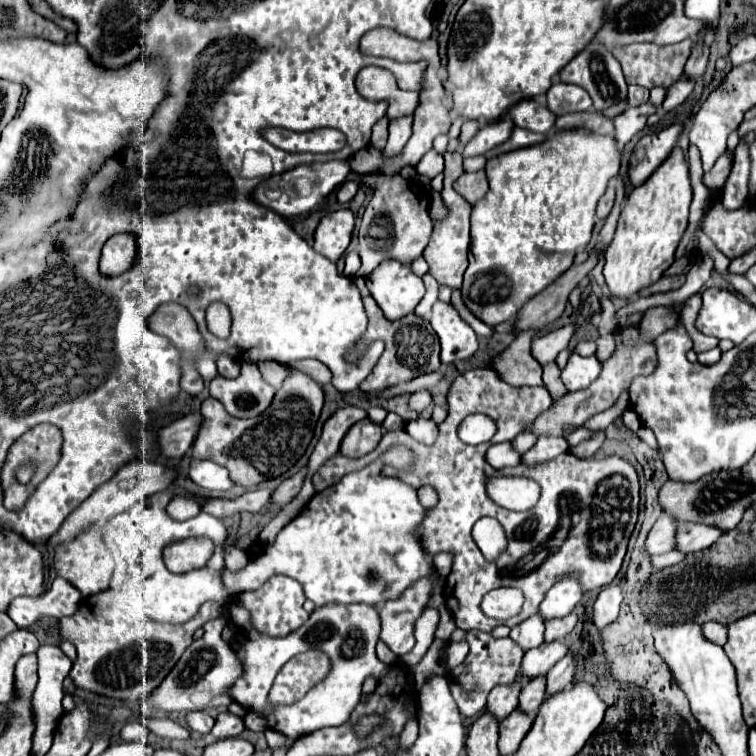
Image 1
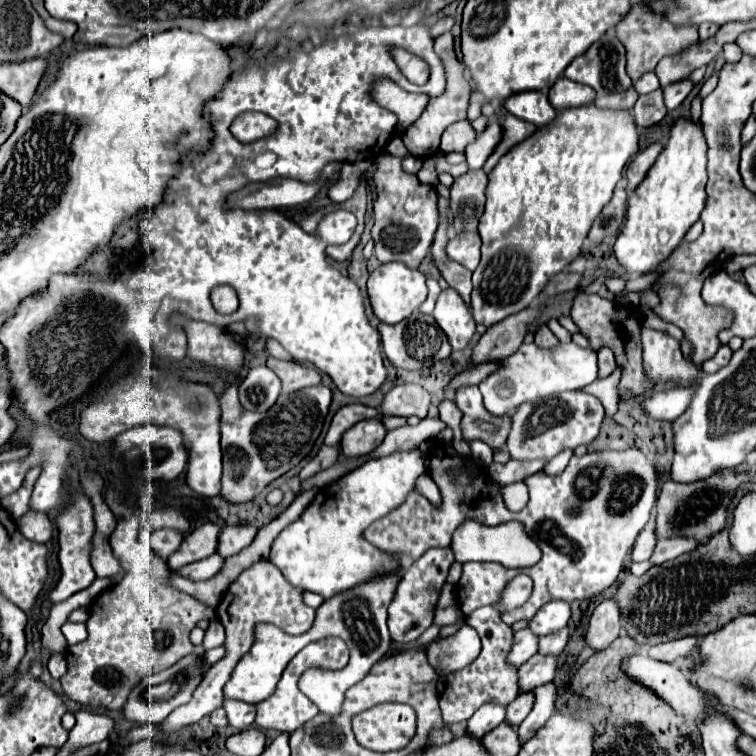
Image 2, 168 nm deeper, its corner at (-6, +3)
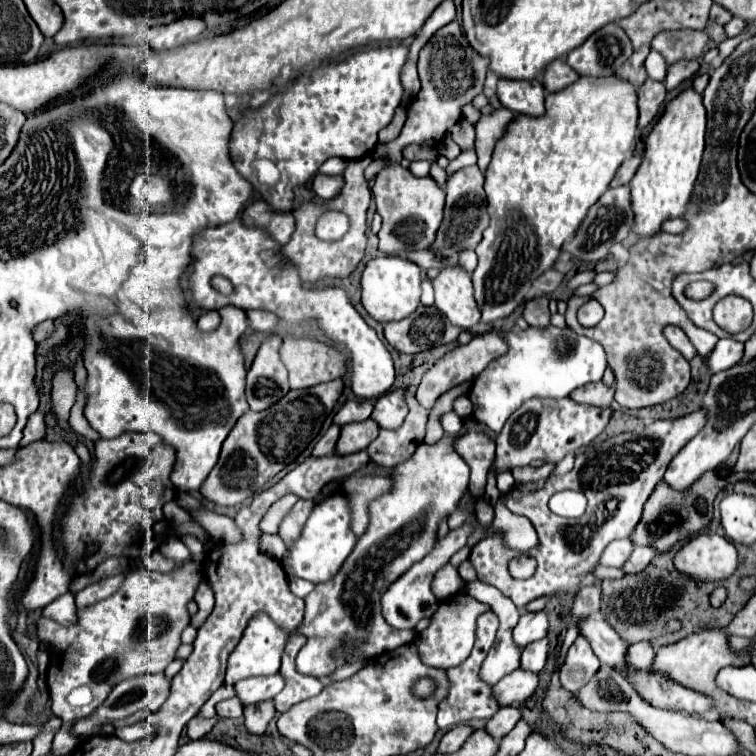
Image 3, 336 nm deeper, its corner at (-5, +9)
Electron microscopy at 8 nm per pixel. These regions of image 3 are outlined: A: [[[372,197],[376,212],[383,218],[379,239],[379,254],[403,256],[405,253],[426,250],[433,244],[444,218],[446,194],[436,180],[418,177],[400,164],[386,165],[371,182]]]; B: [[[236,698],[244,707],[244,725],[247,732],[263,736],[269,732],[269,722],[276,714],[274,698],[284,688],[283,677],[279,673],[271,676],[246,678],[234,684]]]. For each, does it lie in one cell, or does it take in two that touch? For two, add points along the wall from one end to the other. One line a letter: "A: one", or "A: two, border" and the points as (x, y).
A: one
B: two, border (273, 699), (266, 699), (244, 707)

